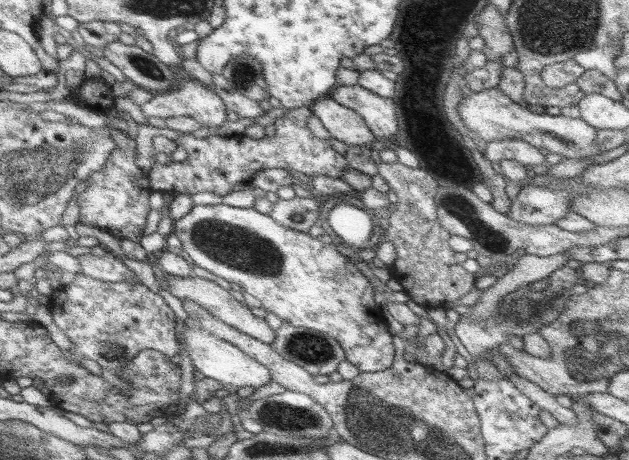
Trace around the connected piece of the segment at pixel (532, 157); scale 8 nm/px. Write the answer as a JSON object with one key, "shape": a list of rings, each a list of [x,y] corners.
{"shape":[[[521,139],[491,141],[485,144],[487,147],[484,148],[483,158],[490,163],[499,164],[501,161],[510,160],[527,168],[535,165],[544,165],[548,169],[551,167],[539,149]]]}

